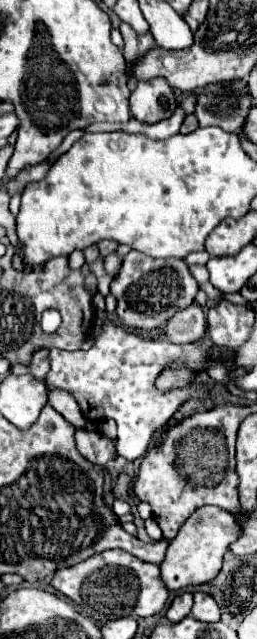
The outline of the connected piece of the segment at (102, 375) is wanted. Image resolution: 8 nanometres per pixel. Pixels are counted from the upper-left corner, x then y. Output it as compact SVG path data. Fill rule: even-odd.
M104 322L102 332L96 336L96 342L90 350L50 350L50 372L46 384L62 388L74 394L80 410L86 418L100 422L104 418L114 418L118 424L118 454L126 460L136 460L146 454L154 434L164 428L174 416L176 410L190 398L204 398L206 394L196 388L196 384L184 390L170 390L166 394L154 388L154 380L168 362L184 362L184 366L202 372L206 370L208 360L220 358L220 348L208 348L206 344L184 344L176 346L164 336L142 338L128 332L122 326Z

